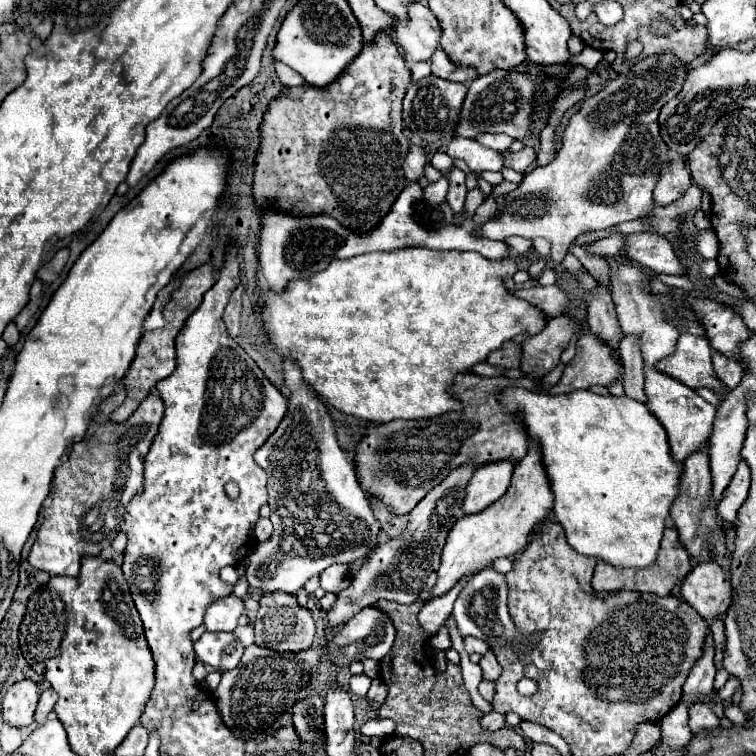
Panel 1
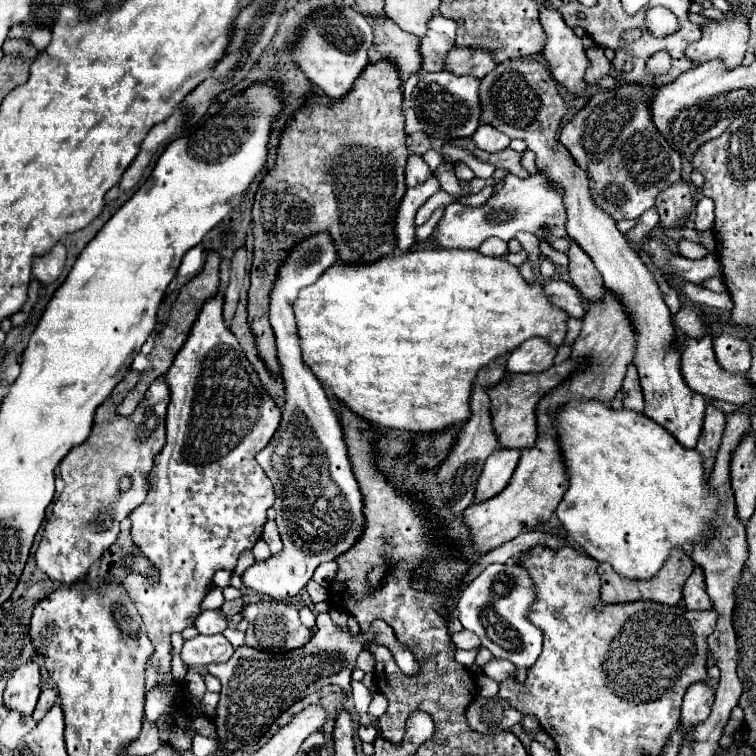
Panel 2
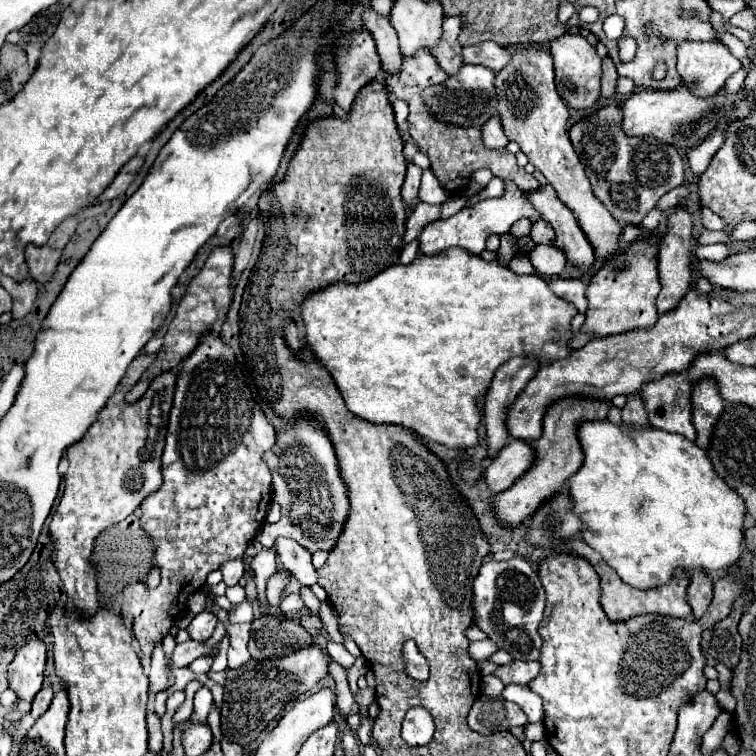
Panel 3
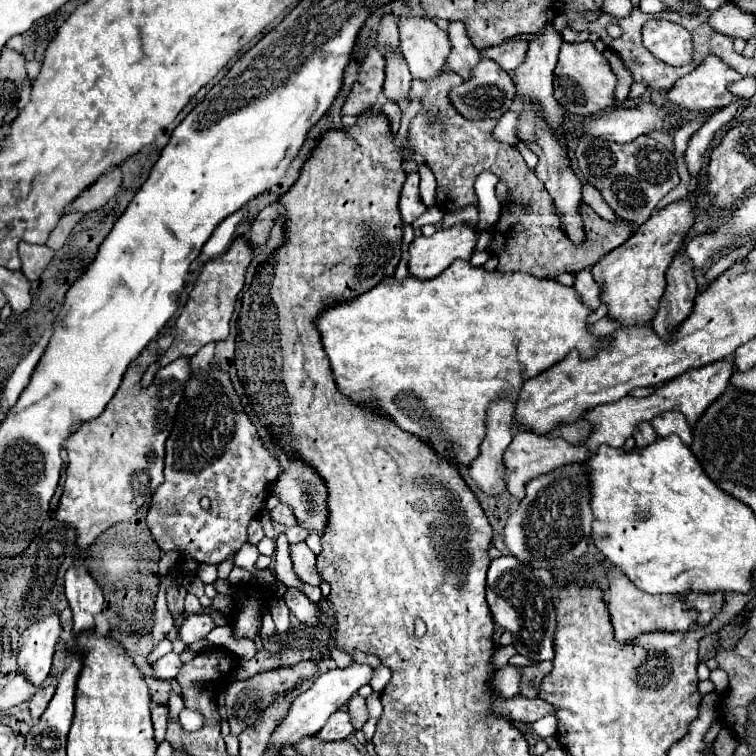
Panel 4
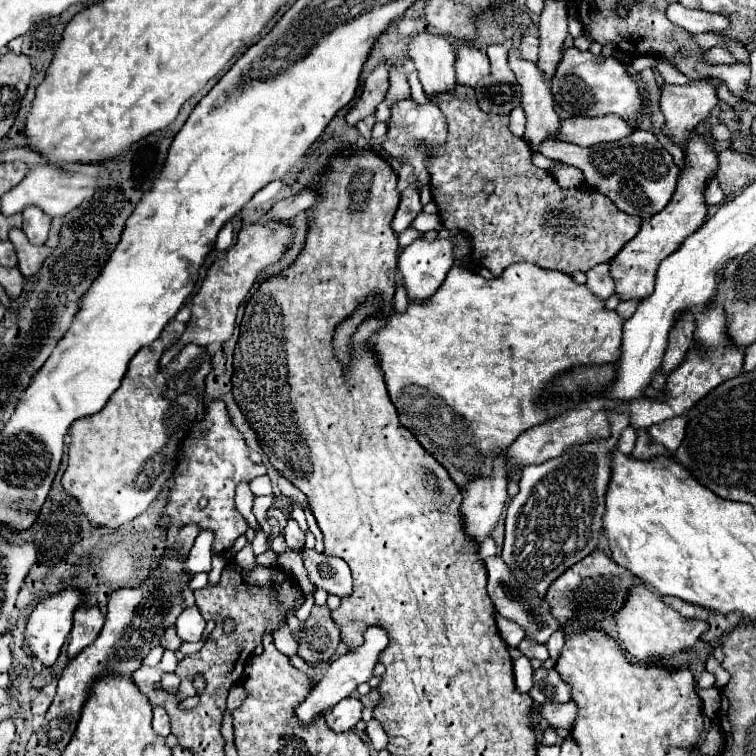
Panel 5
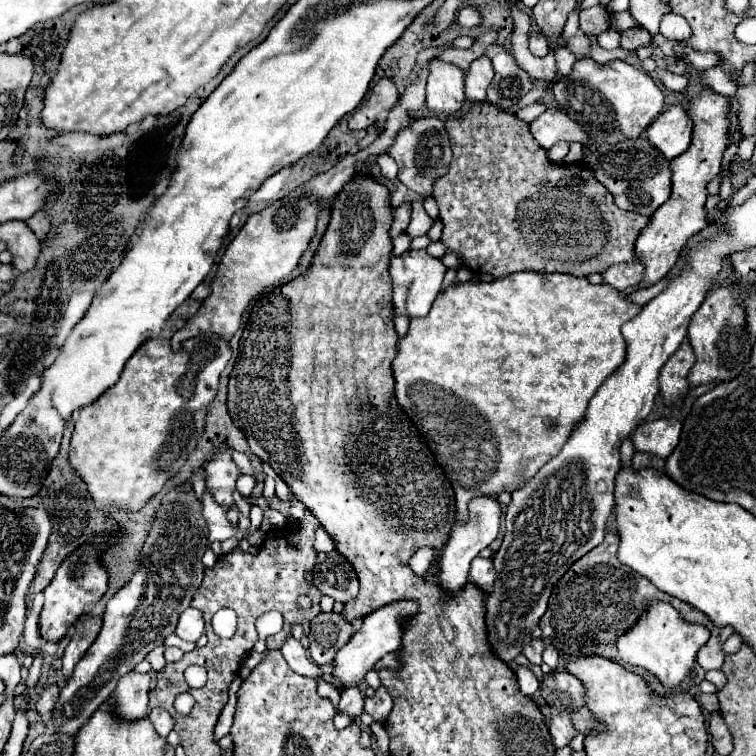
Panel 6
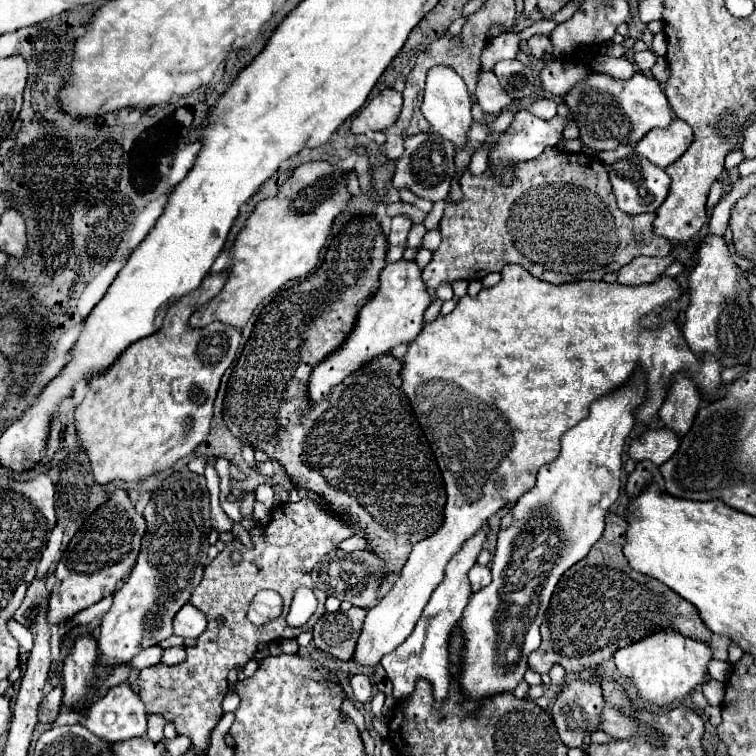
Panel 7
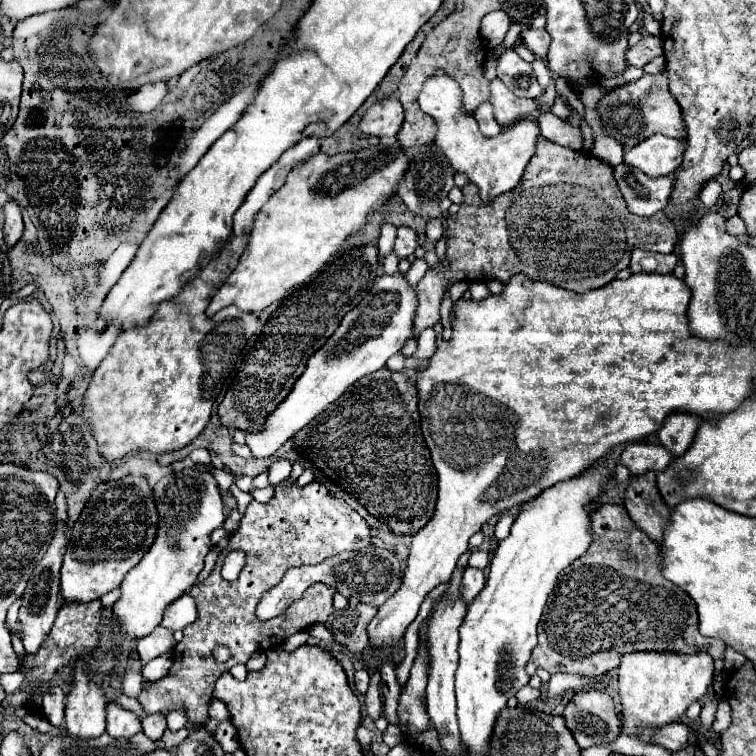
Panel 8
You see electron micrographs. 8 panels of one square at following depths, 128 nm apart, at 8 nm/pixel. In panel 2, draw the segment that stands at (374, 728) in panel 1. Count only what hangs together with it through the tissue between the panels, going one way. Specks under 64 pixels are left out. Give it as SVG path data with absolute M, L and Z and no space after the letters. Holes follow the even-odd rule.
M360 681L351 682L351 686L354 705L360 714L360 724L362 724L362 726L374 724L374 720L368 716L368 707L371 702L371 692Z

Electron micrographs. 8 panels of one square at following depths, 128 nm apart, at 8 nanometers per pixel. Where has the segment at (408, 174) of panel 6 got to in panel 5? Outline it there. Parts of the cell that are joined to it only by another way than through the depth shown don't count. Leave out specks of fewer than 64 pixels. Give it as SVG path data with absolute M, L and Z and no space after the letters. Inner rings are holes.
M402 100L392 108L392 118L388 122L388 134L382 142L384 152L388 152L392 158L396 158L402 164L412 164L414 176L420 186L430 184L428 166L426 160L436 154L436 150L446 142L446 118L440 112L440 108L434 102L416 104L414 100Z

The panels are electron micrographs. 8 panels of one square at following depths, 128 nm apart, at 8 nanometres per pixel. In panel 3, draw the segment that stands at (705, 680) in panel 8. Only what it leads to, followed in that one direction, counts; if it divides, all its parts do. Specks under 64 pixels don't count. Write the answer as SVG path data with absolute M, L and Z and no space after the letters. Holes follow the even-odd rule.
M572 540L570 548L578 556L584 556L586 560L590 560L594 570L598 572L598 576L602 580L602 598L600 598L600 604L602 604L604 612L610 616L612 622L624 622L624 620L628 620L632 616L642 616L642 614L660 614L660 616L674 616L674 618L688 618L692 614L692 608L688 606L688 600L686 600L688 576L684 572L676 572L674 578L668 584L660 586L660 588L654 588L654 590L636 590L636 588L630 588L628 584L624 584L620 580L620 576L616 576L616 572L602 560L602 556L596 550L592 550L590 546L586 546L582 540Z

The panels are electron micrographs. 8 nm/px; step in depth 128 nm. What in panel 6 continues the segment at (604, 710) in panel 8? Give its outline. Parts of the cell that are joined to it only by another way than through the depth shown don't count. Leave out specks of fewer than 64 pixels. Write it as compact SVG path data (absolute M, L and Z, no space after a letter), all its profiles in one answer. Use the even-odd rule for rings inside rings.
M552 672L542 680L542 696L550 706L550 734L554 746L568 746L576 736L570 714L584 706L584 684L570 672Z

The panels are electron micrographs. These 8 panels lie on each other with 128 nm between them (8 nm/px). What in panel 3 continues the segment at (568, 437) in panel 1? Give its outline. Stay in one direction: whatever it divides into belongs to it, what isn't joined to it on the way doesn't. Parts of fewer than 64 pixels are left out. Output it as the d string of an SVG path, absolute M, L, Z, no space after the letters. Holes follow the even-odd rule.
M608 420L584 422L578 428L578 438L580 438L580 444L582 444L582 450L584 450L584 462L582 462L580 470L568 478L568 488L570 488L570 496L574 500L574 512L584 520L584 526L582 526L582 538L584 538L584 542L590 548L594 548L596 552L600 552L602 558L616 570L616 574L626 584L630 584L632 588L638 588L638 590L652 590L652 588L658 588L658 586L666 584L668 580L672 580L672 576L674 576L676 570L684 570L684 572L692 572L692 570L700 570L700 572L724 572L730 566L734 566L742 558L742 554L744 554L746 504L714 472L710 460L706 458L706 452L700 446L696 446L694 442L686 440L684 436L680 436L680 434L670 434L670 432L656 430L656 428L652 428L652 430L632 428L632 426L626 426L626 424L622 428L616 426L616 424L612 424L612 422L608 422Z

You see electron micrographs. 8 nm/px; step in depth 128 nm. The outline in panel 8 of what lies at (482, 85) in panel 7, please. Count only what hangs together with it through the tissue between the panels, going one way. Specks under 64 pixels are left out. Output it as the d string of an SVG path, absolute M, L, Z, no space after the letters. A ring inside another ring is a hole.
M498 78L490 82L490 102L494 106L494 118L502 128L508 128L522 118L534 118L542 112L536 100L514 96Z

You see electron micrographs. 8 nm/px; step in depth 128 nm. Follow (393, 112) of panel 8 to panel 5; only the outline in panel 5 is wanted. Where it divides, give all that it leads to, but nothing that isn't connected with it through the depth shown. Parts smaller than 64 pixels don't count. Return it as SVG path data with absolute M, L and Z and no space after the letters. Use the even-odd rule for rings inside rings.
M378 64L376 70L366 78L364 82L364 90L360 94L360 100L350 108L350 112L346 114L346 122L350 126L356 126L356 122L364 120L366 116L376 112L376 106L386 98L390 88L388 82L388 68L384 64Z

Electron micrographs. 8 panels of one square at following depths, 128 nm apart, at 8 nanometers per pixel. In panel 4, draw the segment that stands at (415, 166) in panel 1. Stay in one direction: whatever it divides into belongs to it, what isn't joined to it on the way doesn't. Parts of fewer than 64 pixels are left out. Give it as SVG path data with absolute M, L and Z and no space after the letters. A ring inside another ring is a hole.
M418 172L408 174L402 194L400 194L400 216L404 224L412 224L416 218L420 218L426 212L424 202L420 200L420 190L418 190Z

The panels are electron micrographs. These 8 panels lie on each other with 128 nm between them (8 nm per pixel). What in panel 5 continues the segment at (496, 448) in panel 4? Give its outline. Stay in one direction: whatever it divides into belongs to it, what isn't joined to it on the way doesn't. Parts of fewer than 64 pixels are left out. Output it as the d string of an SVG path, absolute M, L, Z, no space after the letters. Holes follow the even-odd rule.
M498 460L492 476L472 480L466 488L466 496L460 506L464 534L478 544L488 538L502 516L506 500L504 466L502 460Z

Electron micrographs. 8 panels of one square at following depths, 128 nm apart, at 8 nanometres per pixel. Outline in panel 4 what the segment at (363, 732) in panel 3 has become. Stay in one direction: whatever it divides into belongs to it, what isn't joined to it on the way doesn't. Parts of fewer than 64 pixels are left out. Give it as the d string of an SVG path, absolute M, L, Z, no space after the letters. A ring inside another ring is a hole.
M352 696L352 700L348 702L348 712L352 716L352 722L354 722L354 728L360 730L362 724L367 722L369 714L366 714L366 706L364 706L364 698L362 696Z

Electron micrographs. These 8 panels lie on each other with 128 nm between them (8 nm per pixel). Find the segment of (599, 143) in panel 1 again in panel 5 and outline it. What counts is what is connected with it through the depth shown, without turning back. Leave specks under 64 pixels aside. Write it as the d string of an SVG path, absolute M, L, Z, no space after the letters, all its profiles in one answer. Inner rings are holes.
M636 130L624 140L604 142L592 148L580 148L562 140L544 140L540 154L580 168L592 188L604 192L622 212L642 220L654 216L670 202L680 176L680 168L650 130ZM418 238L408 248L404 248L400 258L398 258L398 270L402 274L402 286L408 294L408 300L416 302L416 304L428 302L434 296L434 292L442 286L452 264L454 264L454 254L452 254L452 242L450 240L426 242L426 240Z

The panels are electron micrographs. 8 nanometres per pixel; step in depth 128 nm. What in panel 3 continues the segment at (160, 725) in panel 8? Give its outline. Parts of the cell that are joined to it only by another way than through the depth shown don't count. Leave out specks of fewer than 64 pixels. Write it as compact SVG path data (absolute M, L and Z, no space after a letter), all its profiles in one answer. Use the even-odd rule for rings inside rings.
M152 706L148 708L146 720L148 720L148 748L150 752L158 754L162 750L162 730L160 730L160 718L156 716Z

